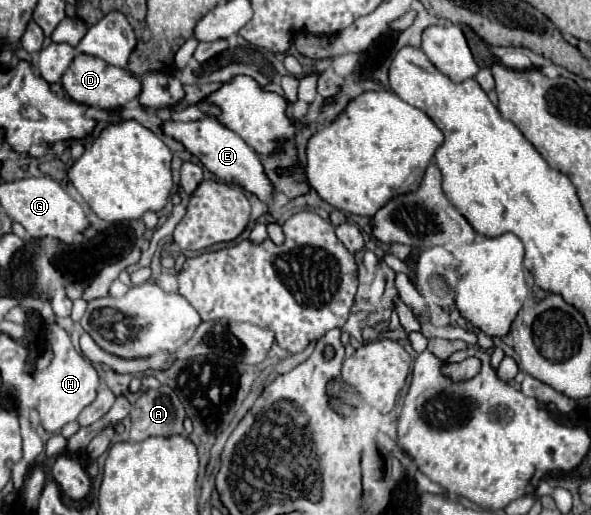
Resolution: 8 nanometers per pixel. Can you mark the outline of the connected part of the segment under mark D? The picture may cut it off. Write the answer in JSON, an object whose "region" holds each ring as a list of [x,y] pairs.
{"region":[[[81,52],[73,58],[71,66],[67,68],[67,72],[61,78],[61,84],[71,100],[75,100],[79,104],[87,104],[91,108],[103,108],[103,110],[121,108],[129,100],[137,98],[137,94],[141,90],[139,78],[135,78],[127,70],[111,66],[97,56],[89,56],[89,54],[81,54]]]}

